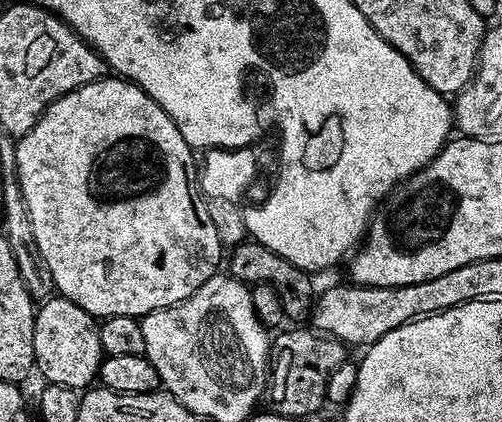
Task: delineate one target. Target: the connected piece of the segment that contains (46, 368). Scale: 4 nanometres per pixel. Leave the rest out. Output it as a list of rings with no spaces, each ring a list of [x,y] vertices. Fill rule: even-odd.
[[[55,296],[37,307],[34,316],[34,364],[37,373],[46,377],[47,383],[64,384],[82,392],[99,377],[104,355],[98,326],[84,308],[72,300]],[[90,382],[90,383],[89,383]]]

